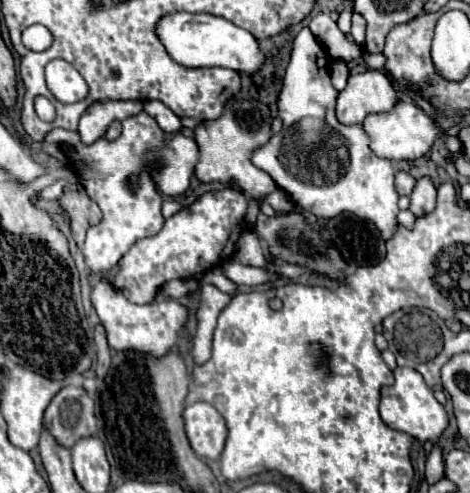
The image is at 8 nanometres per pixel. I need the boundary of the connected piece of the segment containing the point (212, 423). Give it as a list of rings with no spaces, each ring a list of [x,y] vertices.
[[[193,403],[183,409],[185,435],[199,457],[217,461],[225,447],[225,419],[209,403]]]

